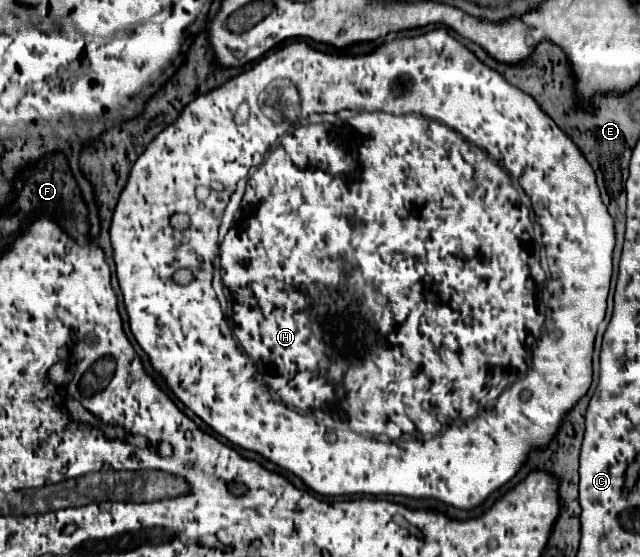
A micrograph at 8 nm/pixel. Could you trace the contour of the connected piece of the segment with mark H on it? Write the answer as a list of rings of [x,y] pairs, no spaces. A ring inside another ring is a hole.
[[[439,27],[439,29],[433,29],[433,31],[427,31],[427,33],[423,33],[423,35],[415,35],[415,37],[395,37],[395,39],[391,39],[391,41],[385,41],[385,43],[381,43],[381,45],[379,45],[379,47],[375,47],[375,51],[371,51],[371,53],[363,53],[363,55],[347,55],[347,53],[327,53],[327,51],[319,51],[319,49],[317,49],[317,47],[313,47],[313,45],[311,45],[311,43],[307,43],[307,41],[295,41],[295,43],[289,43],[289,45],[283,45],[283,47],[281,47],[281,49],[275,49],[275,51],[273,51],[273,53],[269,53],[269,55],[267,55],[267,57],[263,57],[263,59],[261,59],[261,61],[259,61],[259,63],[257,63],[257,65],[255,65],[255,67],[253,67],[253,69],[249,69],[249,71],[243,71],[243,73],[239,73],[239,75],[235,75],[235,77],[231,77],[231,79],[229,79],[229,81],[225,81],[225,83],[223,83],[223,85],[221,85],[221,87],[217,87],[217,89],[211,89],[211,91],[209,91],[209,93],[205,93],[205,95],[201,95],[201,97],[197,97],[197,99],[195,99],[195,101],[191,101],[191,103],[189,103],[189,105],[187,105],[187,107],[185,107],[185,109],[183,109],[183,113],[181,113],[181,115],[179,115],[179,117],[177,117],[177,119],[175,119],[175,123],[171,123],[171,125],[169,125],[169,127],[167,127],[167,129],[163,129],[163,131],[161,131],[161,133],[159,133],[159,135],[157,135],[157,137],[155,137],[155,139],[153,139],[153,141],[151,141],[151,143],[149,143],[149,145],[147,145],[147,149],[145,149],[145,151],[143,151],[143,155],[141,155],[141,157],[139,157],[139,159],[137,159],[137,161],[135,161],[135,165],[133,165],[133,167],[131,167],[131,175],[129,175],[129,181],[133,181],[133,185],[141,185],[141,187],[145,187],[145,189],[149,189],[149,191],[147,191],[147,195],[145,195],[145,191],[143,191],[143,195],[121,195],[121,199],[125,199],[125,197],[129,197],[129,199],[131,199],[131,197],[133,197],[133,201],[119,201],[119,209],[115,209],[115,213],[113,213],[113,223],[111,223],[111,247],[113,247],[113,261],[115,261],[115,267],[117,267],[117,281],[119,281],[119,287],[121,287],[121,293],[123,293],[123,303],[125,303],[125,311],[127,311],[127,315],[129,315],[129,327],[131,327],[131,331],[133,331],[133,335],[135,335],[135,339],[137,339],[137,343],[139,343],[139,345],[141,345],[141,349],[143,349],[143,351],[145,351],[145,353],[147,353],[147,355],[149,355],[149,361],[151,361],[151,367],[153,367],[153,369],[155,369],[155,371],[157,371],[157,373],[159,373],[159,375],[161,375],[161,377],[163,377],[163,379],[165,379],[165,383],[167,383],[167,385],[169,385],[169,389],[171,389],[171,391],[173,391],[173,393],[175,393],[175,397],[177,397],[177,399],[179,399],[179,401],[181,401],[181,403],[183,403],[183,405],[185,405],[185,407],[187,407],[187,409],[191,409],[191,411],[193,411],[193,413],[195,413],[195,415],[197,415],[197,417],[199,417],[199,419],[201,419],[201,421],[203,421],[203,423],[205,423],[205,425],[209,425],[209,427],[211,427],[211,429],[213,429],[213,431],[215,431],[215,433],[219,433],[219,435],[221,435],[221,437],[225,437],[225,439],[227,439],[227,441],[229,441],[229,443],[233,443],[233,445],[237,445],[237,447],[243,447],[243,449],[247,449],[247,451],[253,451],[253,453],[259,453],[259,455],[263,455],[263,457],[265,457],[265,459],[267,459],[267,461],[271,461],[271,463],[273,463],[273,465],[279,465],[279,467],[281,467],[281,469],[285,469],[285,471],[289,471],[289,473],[293,473],[293,475],[297,475],[297,477],[299,477],[299,479],[301,479],[301,481],[303,481],[303,483],[305,483],[305,485],[307,485],[307,487],[309,487],[309,489],[313,489],[313,491],[315,491],[315,493],[319,493],[319,495],[325,495],[325,497],[339,497],[339,495],[403,495],[403,497],[409,497],[409,499],[435,499],[435,501],[441,501],[441,503],[447,503],[447,505],[453,505],[453,507],[457,507],[457,509],[465,509],[465,511],[471,511],[471,509],[475,509],[475,507],[479,507],[479,505],[481,505],[481,503],[483,503],[483,501],[485,501],[485,499],[487,499],[487,497],[489,497],[489,495],[491,495],[491,493],[495,493],[495,491],[497,491],[497,489],[499,489],[499,487],[503,487],[503,485],[505,485],[505,483],[509,483],[509,481],[511,481],[511,479],[513,479],[513,477],[515,477],[515,475],[517,475],[517,473],[519,473],[519,469],[521,469],[521,467],[523,467],[523,465],[525,465],[525,463],[527,463],[527,459],[529,459],[529,453],[531,453],[531,451],[535,451],[535,449],[541,449],[541,447],[545,447],[545,445],[547,445],[547,443],[549,443],[549,439],[553,439],[553,435],[557,435],[557,427],[561,427],[561,419],[565,419],[565,415],[567,415],[567,413],[569,413],[569,411],[571,411],[571,409],[573,409],[573,407],[575,407],[575,405],[577,405],[577,403],[579,403],[579,399],[581,399],[581,397],[585,397],[585,393],[587,393],[587,391],[589,391],[589,387],[591,387],[591,355],[593,355],[593,343],[595,343],[595,335],[597,335],[597,327],[599,327],[599,323],[601,323],[601,321],[603,321],[603,317],[605,317],[605,307],[607,307],[607,293],[609,293],[609,281],[611,281],[611,271],[613,271],[613,247],[615,247],[615,227],[613,227],[613,217],[609,217],[609,211],[605,211],[605,203],[601,203],[601,191],[597,191],[597,177],[595,177],[595,175],[593,175],[593,169],[591,169],[591,167],[589,167],[589,163],[587,163],[587,159],[585,159],[585,157],[583,157],[583,155],[581,155],[581,151],[577,151],[577,147],[575,147],[575,143],[573,143],[573,141],[569,141],[569,137],[567,137],[567,135],[565,135],[565,133],[563,133],[563,131],[561,131],[561,129],[559,129],[559,127],[557,127],[557,123],[553,123],[553,119],[549,119],[549,115],[543,115],[543,111],[541,111],[541,107],[537,107],[537,101],[533,101],[533,99],[531,99],[531,95],[525,95],[525,91],[521,91],[521,89],[517,89],[517,87],[511,87],[511,83],[509,83],[509,81],[507,81],[507,79],[505,79],[505,77],[503,77],[503,75],[501,75],[501,73],[497,73],[497,71],[495,71],[495,69],[491,69],[491,67],[489,67],[489,65],[485,65],[485,63],[483,63],[483,61],[481,61],[481,59],[477,59],[477,57],[475,57],[475,55],[473,55],[473,53],[471,53],[471,51],[469,51],[469,49],[467,49],[467,47],[465,47],[465,45],[461,45],[461,43],[459,43],[459,41],[457,41],[457,39],[455,39],[455,37],[453,37],[453,35],[451,35],[451,33],[449,33],[449,31],[447,31],[447,29],[445,29],[445,27]],[[265,79],[269,79],[269,81],[273,81],[273,79],[289,79],[289,81],[291,81],[291,83],[293,83],[293,85],[295,85],[295,87],[297,87],[297,91],[299,91],[299,97],[301,97],[301,117],[307,117],[307,115],[311,115],[311,113],[337,113],[337,111],[341,111],[341,109],[355,109],[355,111],[357,111],[357,113],[355,113],[355,117],[353,117],[353,125],[343,125],[343,127],[339,127],[339,125],[329,125],[329,123],[319,123],[319,125],[313,125],[313,123],[311,123],[311,125],[299,125],[299,127],[293,127],[293,125],[291,125],[291,123],[289,123],[289,121],[287,121],[287,123],[285,123],[285,121],[283,121],[283,123],[275,123],[275,121],[271,121],[271,119],[269,119],[269,117],[267,117],[267,115],[263,115],[263,111],[261,111],[261,107],[259,107],[259,101],[257,101],[257,99],[259,99],[259,95],[257,95],[257,93],[255,93],[255,89],[265,89]],[[241,105],[247,105],[247,107],[249,107],[249,117],[247,117],[247,119],[245,119],[245,121],[241,121],[241,123],[237,123],[237,121],[235,121],[235,115],[237,115],[237,113],[239,113],[239,109],[241,109]],[[253,165],[257,165],[257,169],[254,169],[254,170],[255,170],[255,173],[253,173],[253,175],[251,175],[251,177],[250,177],[250,176],[249,176],[249,175],[248,175],[248,176],[246,176],[246,177],[245,177],[245,175],[247,175],[247,173],[249,173],[249,169],[251,169],[251,167],[253,167]],[[509,173],[513,173],[513,177],[515,177],[515,179],[517,179],[517,181],[519,181],[519,185],[521,185],[521,187],[523,187],[523,189],[525,189],[525,193],[527,193],[527,195],[529,195],[529,199],[531,199],[531,207],[533,207],[533,213],[535,213],[535,217],[537,217],[537,221],[539,221],[539,223],[541,223],[541,227],[543,227],[543,243],[545,243],[545,251],[547,251],[547,261],[549,261],[549,279],[565,279],[565,281],[567,281],[567,283],[569,283],[569,287],[565,287],[565,295],[551,295],[551,311],[553,311],[553,315],[551,315],[551,321],[547,321],[547,325],[545,325],[545,305],[543,305],[543,303],[541,303],[541,299],[539,299],[539,289],[541,289],[541,279],[545,279],[545,271],[543,271],[543,267],[541,267],[541,263],[539,263],[539,255],[537,255],[537,253],[535,253],[535,247],[533,247],[533,239],[527,239],[527,241],[525,241],[525,233],[527,233],[527,223],[525,223],[525,205],[523,205],[523,203],[521,203],[521,197],[519,197],[519,191],[517,191],[517,189],[515,189],[515,185],[513,185],[513,179],[511,179],[511,175],[509,175]],[[175,213],[187,213],[187,215],[189,215],[189,217],[191,217],[191,229],[187,229],[187,231],[185,231],[185,233],[183,233],[183,231],[175,231],[175,229],[173,229],[173,227],[171,227],[171,223],[169,223],[169,219],[171,219],[171,215],[175,215]],[[232,224],[233,224],[233,231],[235,231],[235,235],[226,235],[226,234],[227,234],[227,232],[228,232],[228,231],[229,231],[229,230],[230,230],[230,229],[231,229],[231,227],[232,227]],[[217,227],[219,227],[219,230],[218,230],[218,232],[219,232],[219,234],[218,234],[218,244],[220,244],[220,243],[221,243],[221,242],[222,242],[222,241],[223,241],[223,243],[221,243],[221,245],[219,245],[219,258],[218,258],[218,257],[217,257],[217,258],[216,258],[216,259],[215,259],[215,261],[214,261],[214,269],[215,269],[215,271],[214,271],[214,276],[213,276],[213,287],[211,287],[211,281],[209,281],[209,279],[211,279],[211,277],[207,277],[207,275],[197,275],[197,277],[195,277],[195,279],[197,279],[197,281],[191,281],[191,283],[189,283],[189,285],[187,285],[187,287],[189,287],[189,289],[187,289],[187,287],[183,287],[183,285],[177,285],[177,283],[175,283],[175,281],[173,281],[173,273],[175,273],[175,271],[177,271],[177,269],[179,269],[179,267],[189,267],[189,259],[209,259],[209,255],[211,255],[211,257],[213,257],[213,255],[215,255],[215,251],[211,251],[211,253],[209,253],[209,251],[205,251],[205,245],[209,245],[209,241],[211,241],[211,245],[213,245],[213,249],[215,249],[215,235],[217,235]],[[191,233],[205,233],[205,235],[207,235],[207,233],[209,233],[209,235],[211,235],[211,237],[213,237],[213,239],[209,239],[209,237],[207,237],[207,239],[201,239],[201,243],[199,243],[199,241],[193,241],[193,243],[187,243],[187,239],[189,239],[189,235],[191,235]],[[222,279],[247,279],[247,301],[245,301],[245,313],[237,313],[237,315],[233,315],[233,319],[231,319],[231,327],[229,327],[229,323],[227,323],[227,319],[225,319],[225,315],[223,315],[223,311],[224,311],[224,313],[227,313],[227,312],[228,312],[228,310],[227,310],[227,309],[228,309],[228,308],[229,308],[229,302],[228,302],[228,301],[227,301],[227,300],[219,300],[219,301],[217,301],[217,297],[218,297],[218,299],[220,299],[220,298],[223,298],[223,285],[222,285],[222,282],[221,282],[221,280],[222,280]],[[339,333],[341,333],[341,363],[343,363],[343,359],[345,359],[345,361],[347,361],[347,365],[349,365],[349,363],[351,363],[351,365],[353,365],[353,363],[355,363],[355,355],[357,355],[357,373],[349,373],[349,371],[347,371],[347,369],[341,369],[341,375],[335,375],[335,373],[331,373],[331,365],[333,365],[333,363],[337,363],[337,361],[339,361],[339,349],[337,349],[337,341],[339,341]],[[525,389],[531,389],[531,399],[527,399],[527,401],[523,401],[523,399],[521,399],[521,391],[525,391]],[[333,413],[341,413],[341,415],[343,415],[343,413],[345,413],[345,417],[349,417],[349,419],[347,419],[347,423],[335,423],[335,421],[333,421]],[[329,433],[335,433],[335,441],[329,441]]]

